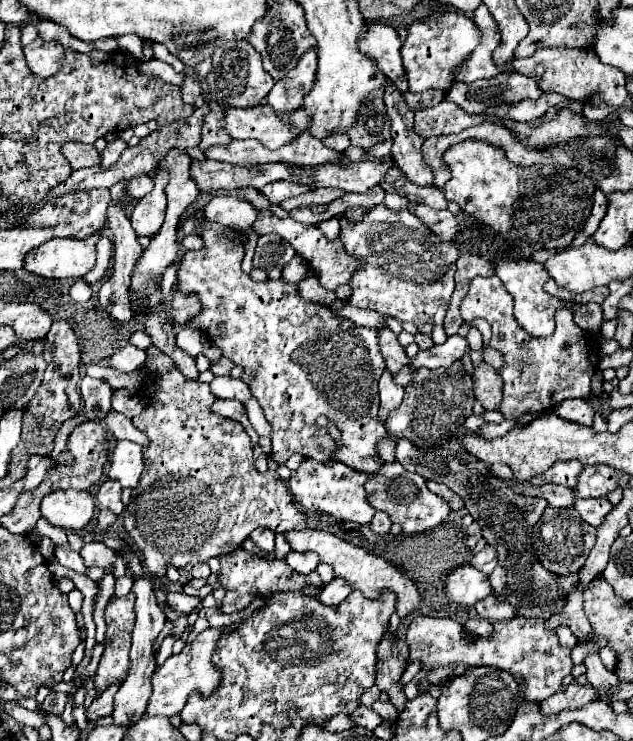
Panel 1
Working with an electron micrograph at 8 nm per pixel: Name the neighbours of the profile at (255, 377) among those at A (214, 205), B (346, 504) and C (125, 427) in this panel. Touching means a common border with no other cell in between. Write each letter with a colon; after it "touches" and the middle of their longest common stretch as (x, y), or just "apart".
A: touches (222, 224)
B: touches (342, 462)
C: apart

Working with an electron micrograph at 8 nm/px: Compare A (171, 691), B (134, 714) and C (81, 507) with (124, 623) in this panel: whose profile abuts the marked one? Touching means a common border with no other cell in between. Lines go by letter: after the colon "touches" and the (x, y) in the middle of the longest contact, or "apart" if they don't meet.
A: apart
B: touches (131, 634)
C: apart

